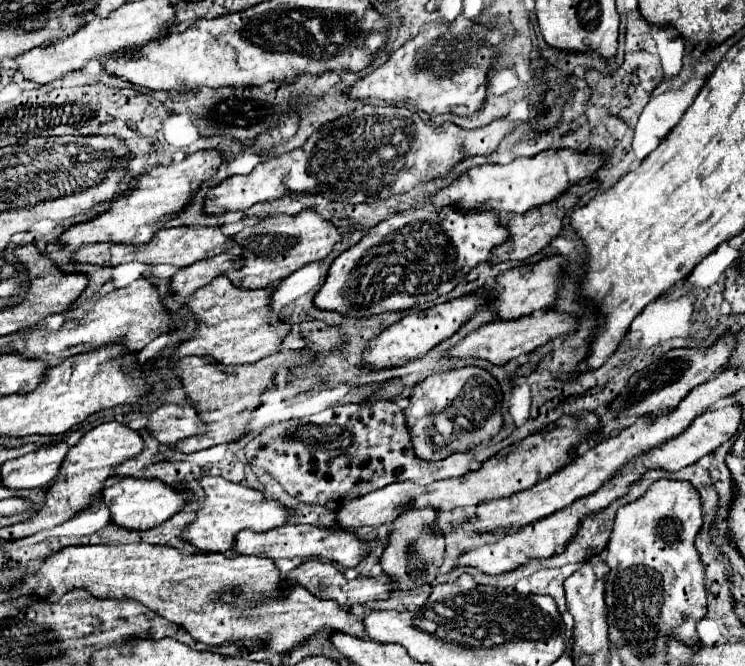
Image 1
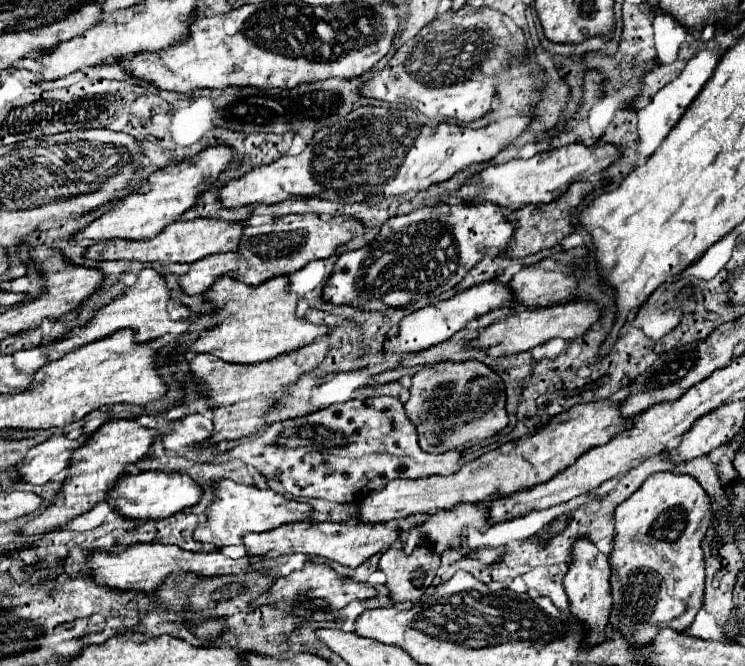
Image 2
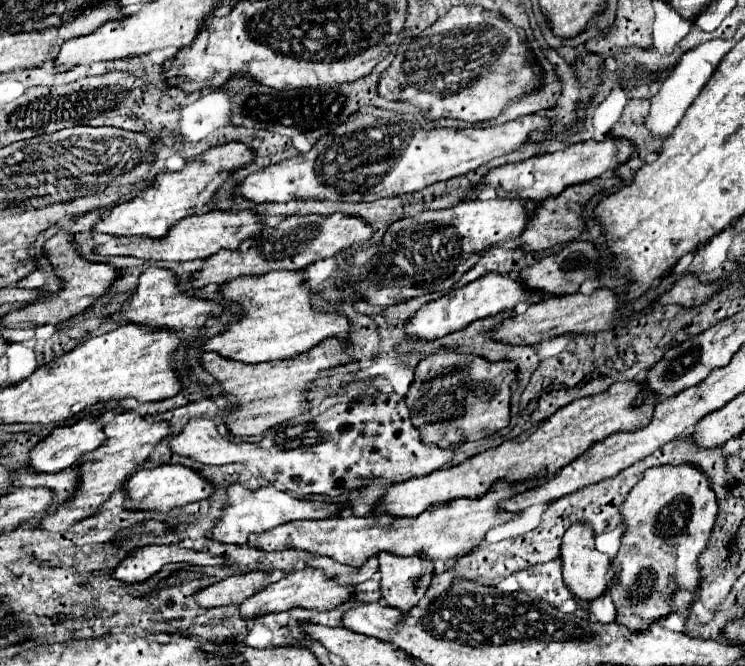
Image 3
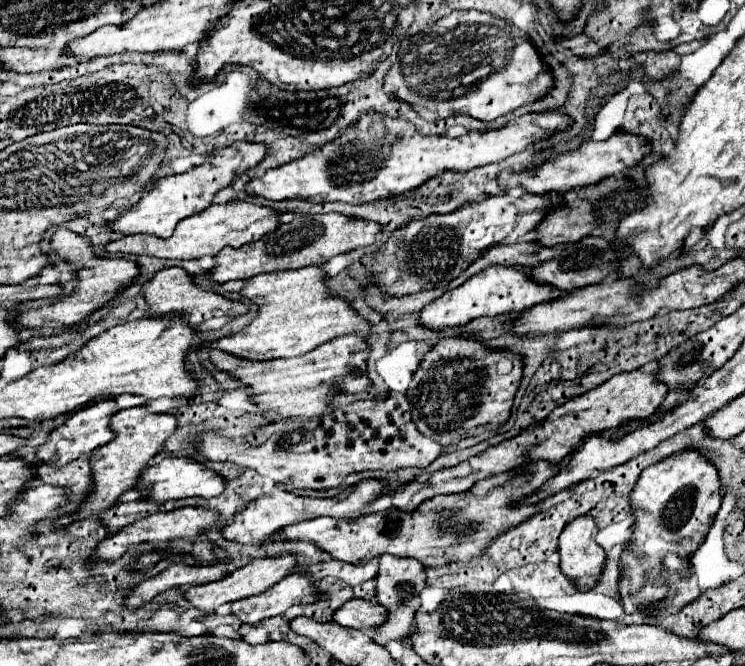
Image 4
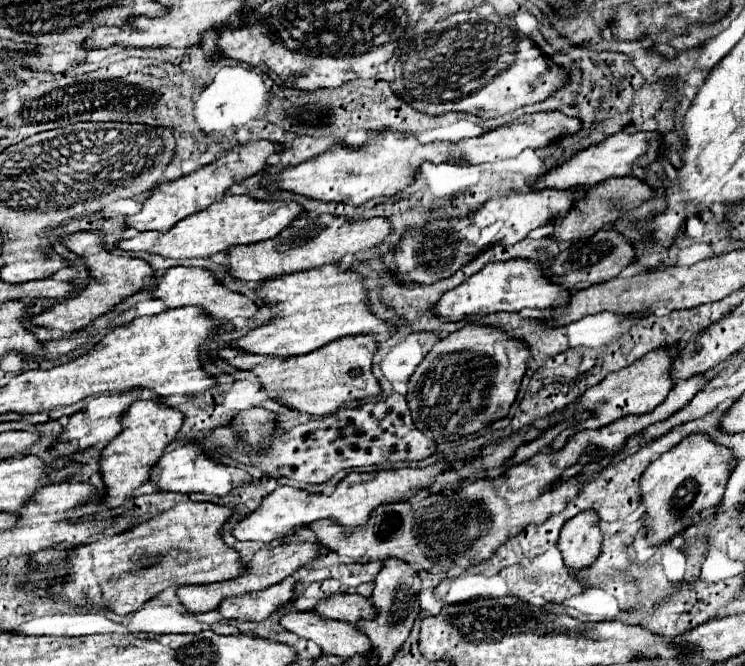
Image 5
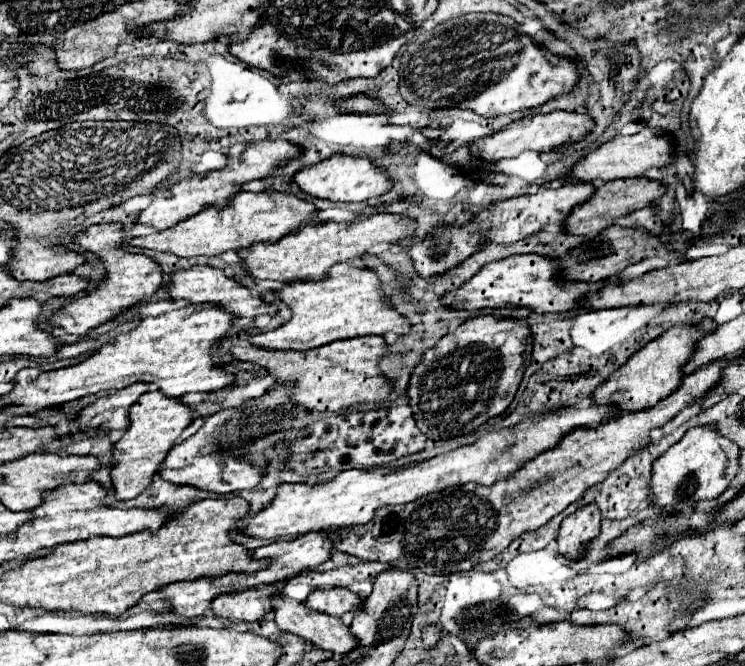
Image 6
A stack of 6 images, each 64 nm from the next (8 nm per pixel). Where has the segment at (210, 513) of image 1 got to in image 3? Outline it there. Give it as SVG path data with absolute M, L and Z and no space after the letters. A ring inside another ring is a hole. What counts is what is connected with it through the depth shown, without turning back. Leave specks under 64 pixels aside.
M234 484L228 490L228 502L224 506L224 512L208 536L220 542L226 542L226 544L248 544L250 536L264 534L280 524L286 524L292 520L316 520L316 518L330 518L330 516L336 516L336 504L332 502L294 498L288 492L276 490L274 486L262 488L258 492L250 492Z

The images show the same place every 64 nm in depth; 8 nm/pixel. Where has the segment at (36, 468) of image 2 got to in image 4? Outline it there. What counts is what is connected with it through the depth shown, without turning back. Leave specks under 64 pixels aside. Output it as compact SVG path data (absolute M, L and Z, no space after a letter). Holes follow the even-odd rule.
M108 398L108 400L100 400L94 402L78 412L74 412L62 426L54 428L52 434L48 436L48 440L38 448L38 462L46 462L46 464L56 464L56 466L64 466L68 462L72 462L78 456L86 456L92 450L108 444L114 438L114 432L110 428L112 416L116 408L116 400Z

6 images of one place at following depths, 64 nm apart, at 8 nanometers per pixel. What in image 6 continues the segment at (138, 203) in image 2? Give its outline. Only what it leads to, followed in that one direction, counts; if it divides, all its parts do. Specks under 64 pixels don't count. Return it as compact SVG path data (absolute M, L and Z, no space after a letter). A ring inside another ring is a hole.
M288 140L256 142L240 158L232 158L228 162L228 166L224 166L222 170L194 174L190 178L180 180L170 190L164 190L164 188L156 190L152 204L138 216L138 222L148 224L148 226L152 224L158 230L168 230L168 228L176 226L178 222L182 222L182 220L186 220L186 218L190 218L190 216L194 216L194 214L210 208L210 206L224 208L224 206L228 206L228 200L232 200L246 182L272 176L272 172L278 168L280 162L288 162L292 158L298 158L300 154L302 154L302 150Z

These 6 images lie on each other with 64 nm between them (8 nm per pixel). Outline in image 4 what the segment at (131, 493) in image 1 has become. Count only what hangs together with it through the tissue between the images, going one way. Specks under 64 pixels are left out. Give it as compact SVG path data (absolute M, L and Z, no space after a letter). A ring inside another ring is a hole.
M166 456L160 464L146 468L144 476L140 476L140 484L138 484L138 488L142 490L142 496L154 500L156 504L162 504L166 500L186 498L186 496L212 498L212 496L222 494L226 490L226 486L228 486L228 480L224 476L220 476L218 472L206 468L202 462L188 458L188 456Z

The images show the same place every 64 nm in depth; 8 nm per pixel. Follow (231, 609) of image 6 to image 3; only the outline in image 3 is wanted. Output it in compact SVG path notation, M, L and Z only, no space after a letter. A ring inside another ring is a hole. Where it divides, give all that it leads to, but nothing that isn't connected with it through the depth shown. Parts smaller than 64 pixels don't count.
M304 568L302 572L290 572L284 578L280 578L278 582L268 584L268 588L256 592L254 596L250 596L248 600L244 600L238 606L238 612L244 620L256 620L260 616L272 614L272 612L284 612L290 608L316 608L316 610L328 610L334 608L342 602L346 602L350 598L350 590L338 586L334 580L330 580L322 570L316 568Z

